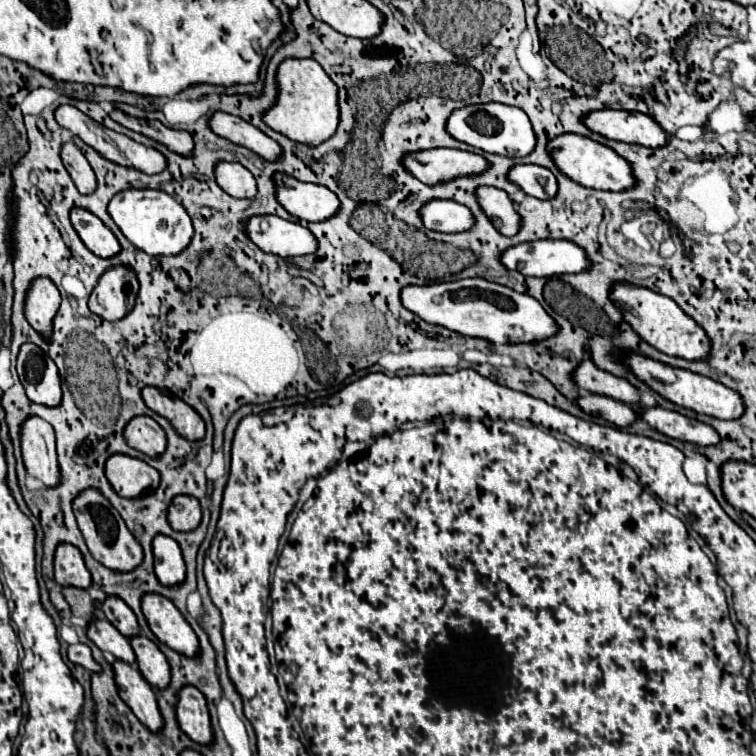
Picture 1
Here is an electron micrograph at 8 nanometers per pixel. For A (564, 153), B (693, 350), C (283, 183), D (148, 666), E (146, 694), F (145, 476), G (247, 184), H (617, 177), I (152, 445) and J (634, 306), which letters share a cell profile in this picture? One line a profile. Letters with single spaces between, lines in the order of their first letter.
A H
B J
C
D
E
F
G
I

